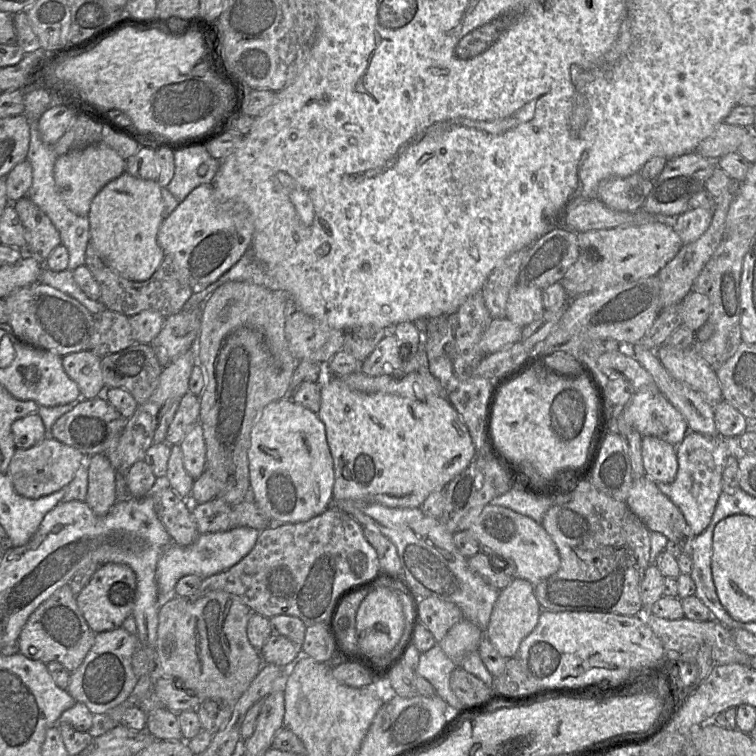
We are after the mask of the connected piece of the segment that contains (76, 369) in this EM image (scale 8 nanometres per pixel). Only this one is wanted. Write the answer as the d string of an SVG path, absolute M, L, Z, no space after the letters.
M90 350L79 351L63 356L62 365L66 374L78 385L82 399L103 396L106 388L100 357Z

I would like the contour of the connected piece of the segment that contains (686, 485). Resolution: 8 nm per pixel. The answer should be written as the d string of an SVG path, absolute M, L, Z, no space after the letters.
M688 431L683 441L676 446L678 471L672 483L657 483L660 491L682 512L694 535L702 533L709 525L718 498L723 491L722 471L726 459L737 452L738 438L707 437Z

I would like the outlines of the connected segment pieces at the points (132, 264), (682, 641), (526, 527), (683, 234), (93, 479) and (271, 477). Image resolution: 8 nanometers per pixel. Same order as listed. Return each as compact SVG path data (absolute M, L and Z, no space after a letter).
M122 173L95 195L88 220L90 242L104 263L122 277L145 281L162 263L164 252L157 241L157 234L164 220L164 201L162 187L157 180Z
M644 608L637 614L652 629L660 639L667 654L676 656L694 646L709 645L715 664L738 663L749 665L750 656L744 653L735 643L731 630L715 619L708 621L693 621L686 617L677 620L660 618L646 611Z
M487 504L466 531L478 541L483 551L502 558L510 565L513 579L526 579L535 585L560 567L557 546L544 527L509 508Z
M687 209L671 221L683 245L696 241L710 226L713 209Z
M96 454L86 460L88 488L85 502L97 516L105 516L116 503L117 471L105 454Z
M290 397L263 409L251 431L248 461L252 500L273 525L308 521L332 505L335 472L325 424Z

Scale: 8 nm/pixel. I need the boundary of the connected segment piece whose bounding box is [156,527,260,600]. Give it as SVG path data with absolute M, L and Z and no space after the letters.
M237 527L223 532L200 534L197 540L189 546L183 547L175 543L169 545L159 558L156 567L156 582L158 586L158 592L162 600L176 595L175 586L177 582L184 576L193 574L204 579L230 569L232 566L241 561L253 549L259 534L260 531L254 528Z

